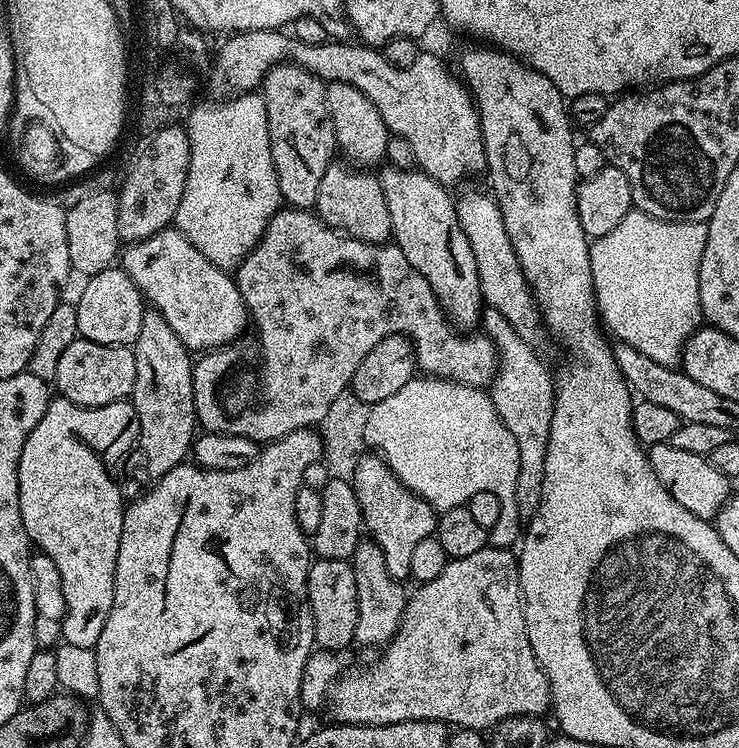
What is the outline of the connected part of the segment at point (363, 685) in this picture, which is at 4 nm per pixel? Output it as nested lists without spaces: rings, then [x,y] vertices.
[[[491,546],[478,550],[478,554],[470,554],[466,558],[449,560],[447,566],[430,582],[419,585],[416,593],[408,596],[408,605],[404,608],[402,622],[394,634],[394,638],[383,649],[384,652],[373,664],[365,668],[352,668],[343,673],[330,693],[326,705],[327,711],[332,711],[331,719],[337,724],[397,724],[407,720],[438,720],[456,728],[475,728],[491,730],[501,724],[506,718],[515,716],[539,716],[549,711],[552,695],[546,674],[530,646],[530,638],[526,630],[524,617],[524,599],[520,596],[520,565],[517,557],[509,549],[493,548]]]

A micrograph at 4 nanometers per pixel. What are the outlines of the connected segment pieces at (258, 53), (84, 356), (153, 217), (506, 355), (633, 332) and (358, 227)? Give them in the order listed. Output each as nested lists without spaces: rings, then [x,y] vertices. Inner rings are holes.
[[[267,28],[266,30],[254,30],[253,32],[238,32],[227,37],[228,40],[220,48],[220,53],[216,56],[216,61],[211,61],[210,71],[212,70],[212,77],[208,80],[208,88],[213,92],[213,97],[216,98],[231,98],[234,96],[241,96],[243,92],[255,92],[257,89],[263,85],[266,74],[275,64],[283,64],[285,61],[289,60],[291,63],[296,64],[300,68],[304,68],[310,74],[319,76],[321,80],[325,82],[331,82],[333,84],[349,84],[354,86],[358,90],[362,90],[362,94],[366,94],[366,98],[370,98],[370,102],[374,102],[374,106],[378,110],[378,114],[382,114],[382,118],[386,122],[389,133],[394,136],[401,136],[406,138],[406,142],[410,142],[410,150],[414,150],[414,158],[416,159],[415,167],[421,172],[425,172],[430,178],[434,178],[445,186],[453,186],[452,184],[463,185],[465,182],[463,180],[468,180],[471,176],[476,176],[485,171],[486,165],[484,163],[484,139],[482,138],[482,130],[480,129],[480,115],[476,109],[476,101],[472,99],[471,92],[468,91],[467,84],[464,83],[463,79],[455,71],[452,72],[450,69],[444,65],[444,60],[440,56],[435,56],[434,53],[428,52],[428,50],[421,51],[420,57],[414,62],[410,62],[410,66],[405,68],[399,68],[391,64],[387,58],[384,57],[383,51],[379,47],[369,46],[363,42],[345,42],[343,40],[337,40],[335,38],[329,38],[322,44],[307,44],[301,40],[293,38],[287,31],[284,30],[273,30]]]
[[[78,338],[66,346],[58,361],[58,374],[54,381],[61,397],[83,408],[106,406],[110,402],[128,400],[134,390],[134,354],[131,347],[119,344],[106,346]]]
[[[171,126],[151,135],[144,153],[132,164],[124,185],[118,188],[118,234],[121,241],[145,240],[175,221],[178,202],[186,186],[190,166],[190,142],[183,127]]]
[[[487,307],[481,315],[482,330],[494,342],[499,354],[499,366],[488,393],[499,417],[506,423],[518,444],[518,477],[515,502],[521,521],[531,520],[541,504],[542,478],[545,477],[546,446],[549,444],[550,422],[553,421],[555,381],[543,362],[532,350],[533,345],[514,330],[510,322]]]
[[[633,210],[610,230],[590,244],[590,270],[596,291],[596,310],[603,327],[621,344],[634,346],[662,366],[677,367],[684,355],[688,339],[701,327],[702,313],[698,294],[698,270],[702,266],[702,250],[706,250],[707,223],[687,224],[659,220],[650,214]]]
[[[344,162],[331,164],[326,174],[322,174],[322,183],[318,185],[314,211],[330,227],[337,228],[346,236],[353,236],[362,242],[382,244],[392,235],[390,210],[386,206],[386,194],[382,194],[379,175],[372,173],[371,176],[368,172],[371,171],[353,170]]]

